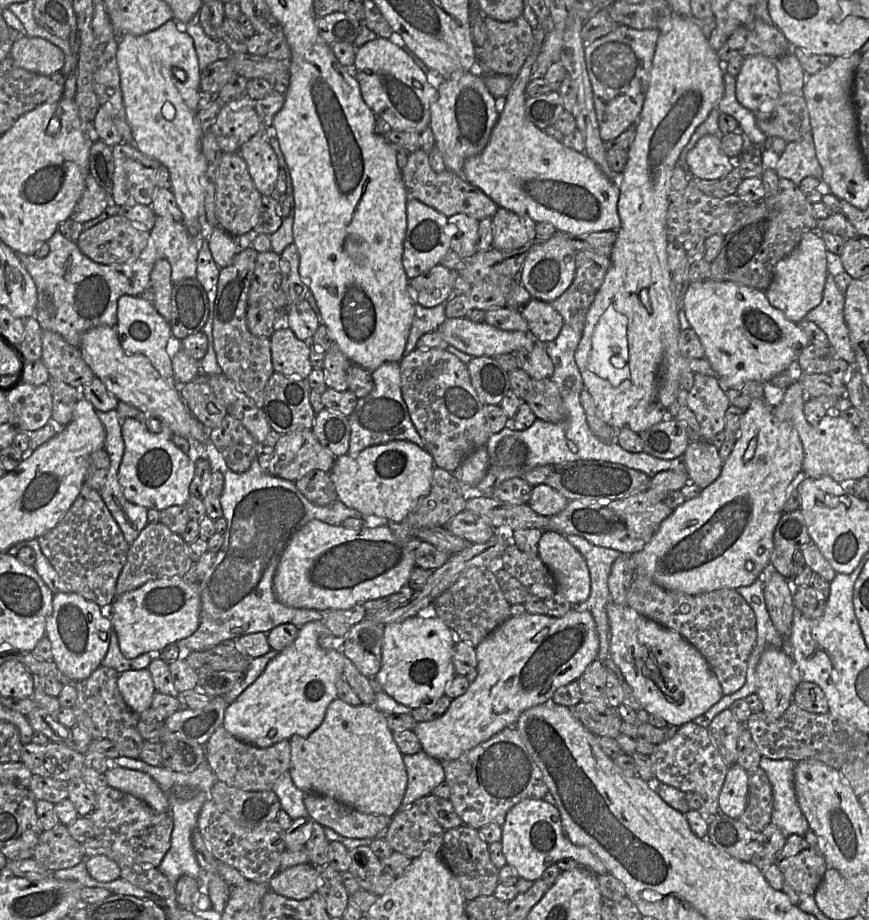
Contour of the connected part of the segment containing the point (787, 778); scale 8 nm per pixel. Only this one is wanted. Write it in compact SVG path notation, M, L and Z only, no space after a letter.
M762 756L759 768L765 771L772 787L773 808L771 822L775 824L785 837L791 834L804 834L810 829L807 819L802 813L794 789L794 768L796 761L791 759L770 759Z

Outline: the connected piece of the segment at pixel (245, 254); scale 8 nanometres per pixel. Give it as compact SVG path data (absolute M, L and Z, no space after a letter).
M252 248L245 249L234 257L230 265L220 269L212 311L212 335L216 360L222 373L252 399L258 408L262 408L265 388L274 370L270 339L251 334L246 322L249 289L257 254Z

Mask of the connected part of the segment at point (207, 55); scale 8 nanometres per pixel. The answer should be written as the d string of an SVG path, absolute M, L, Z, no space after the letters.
M197 15L187 24L175 23L181 32L185 31L192 37L201 71L219 59L226 59L227 55L222 50L227 47L205 33Z

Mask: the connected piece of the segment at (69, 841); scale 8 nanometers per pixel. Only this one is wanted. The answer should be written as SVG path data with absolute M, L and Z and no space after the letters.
M59 823L43 831L35 846L33 858L49 871L71 868L85 861L83 845L69 833L68 826Z

